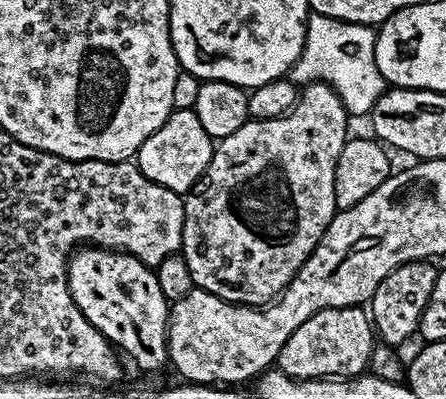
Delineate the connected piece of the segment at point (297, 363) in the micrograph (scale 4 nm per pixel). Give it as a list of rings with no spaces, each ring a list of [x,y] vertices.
[[[366,307],[326,308],[289,334],[289,342],[279,351],[277,367],[298,380],[362,376],[368,371],[376,347],[377,333]]]

